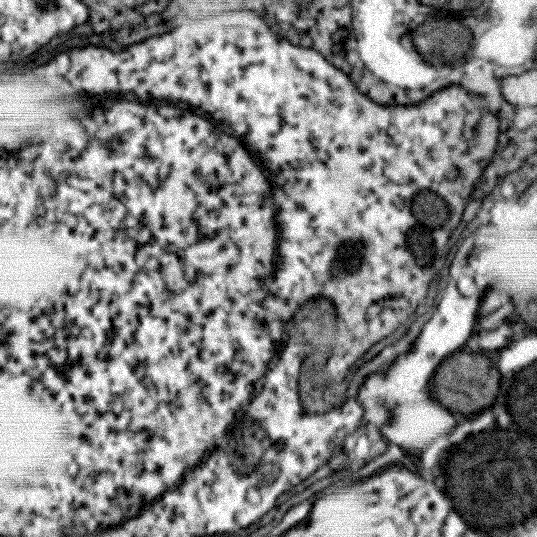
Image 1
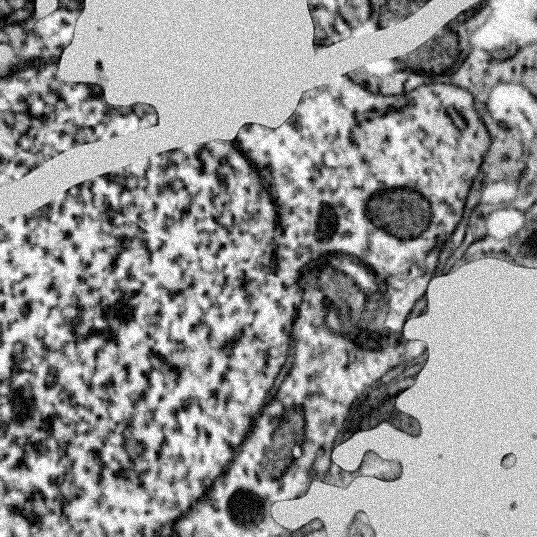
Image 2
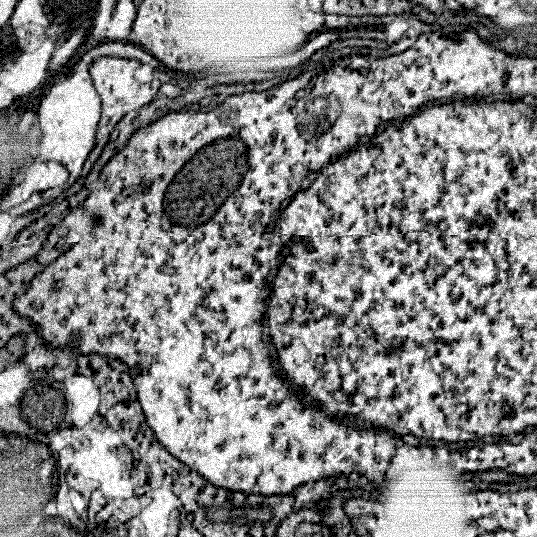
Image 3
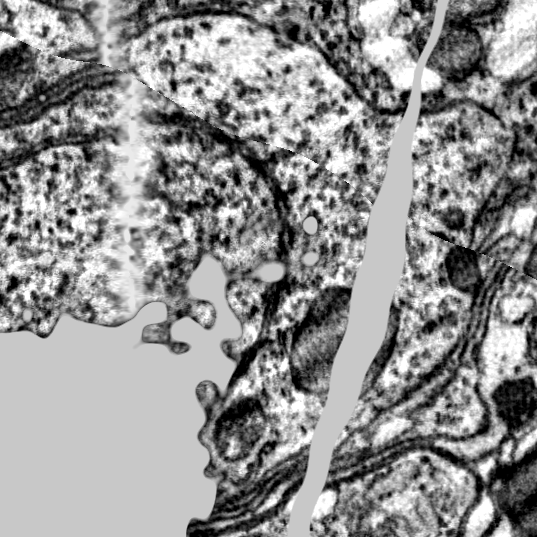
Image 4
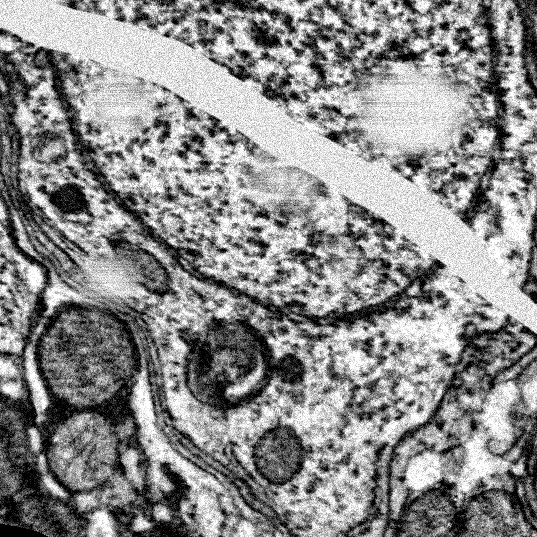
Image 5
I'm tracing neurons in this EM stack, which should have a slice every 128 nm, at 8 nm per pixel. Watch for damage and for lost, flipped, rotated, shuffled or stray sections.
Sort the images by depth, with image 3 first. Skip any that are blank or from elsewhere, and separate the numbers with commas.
3, 4, 1, 5, 2

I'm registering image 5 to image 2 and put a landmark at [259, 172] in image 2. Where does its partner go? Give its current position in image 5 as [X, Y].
[365, 315]

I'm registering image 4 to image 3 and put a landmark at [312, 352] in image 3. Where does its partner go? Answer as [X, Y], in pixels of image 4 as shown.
[219, 189]

